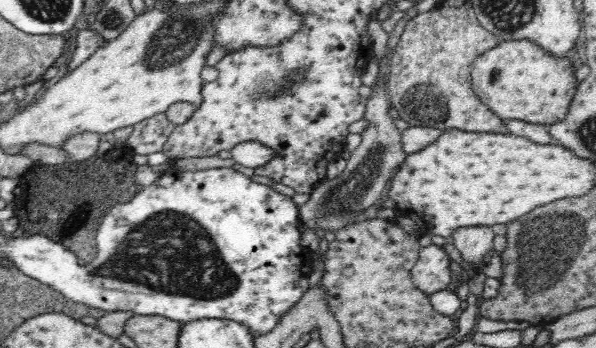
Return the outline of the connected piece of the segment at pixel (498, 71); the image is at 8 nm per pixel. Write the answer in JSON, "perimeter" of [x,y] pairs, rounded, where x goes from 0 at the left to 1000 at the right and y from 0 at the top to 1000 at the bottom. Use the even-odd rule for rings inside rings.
{"perimeter":[[[893,115],[839,118],[832,135],[812,149],[792,178],[790,256],[842,342],[872,342],[886,353],[916,359],[916,353],[943,348],[950,336],[970,244],[965,204],[966,195],[956,184],[951,161],[926,164],[923,149],[916,149]]]}

